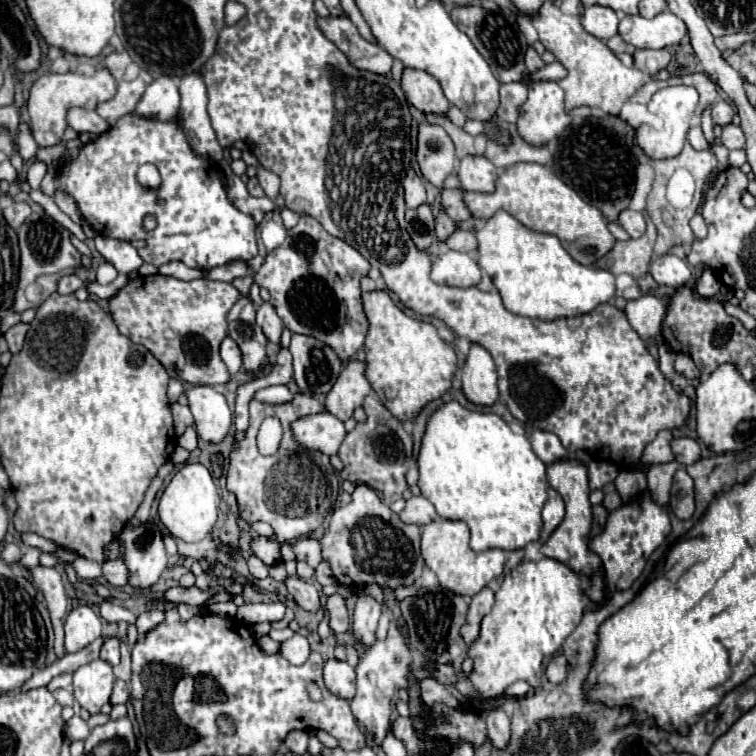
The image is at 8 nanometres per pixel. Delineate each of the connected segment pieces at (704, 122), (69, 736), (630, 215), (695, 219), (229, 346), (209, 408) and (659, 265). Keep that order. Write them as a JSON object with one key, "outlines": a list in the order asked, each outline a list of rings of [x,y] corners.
{"outlines":[[[[710,106],[702,112],[702,116],[700,116],[700,126],[702,126],[704,136],[710,140],[710,146],[712,146],[712,144],[714,144],[714,132],[712,132],[714,124],[712,124],[712,118],[710,118]]],[[[76,714],[76,716],[66,724],[64,738],[66,738],[66,742],[76,742],[76,740],[84,740],[86,736],[88,736],[88,728],[84,726],[84,720]]],[[[624,210],[620,214],[620,226],[632,236],[632,238],[640,238],[644,232],[646,232],[646,220],[640,212],[634,212],[634,210]]],[[[694,214],[694,216],[692,216],[692,220],[690,220],[690,226],[692,226],[692,232],[694,232],[694,236],[696,236],[698,240],[702,240],[702,238],[708,234],[708,230],[706,230],[706,224],[704,224],[704,218],[702,218],[700,214]]],[[[226,336],[226,338],[224,338],[224,342],[222,342],[222,346],[220,346],[220,356],[222,356],[224,364],[228,366],[230,374],[236,374],[236,372],[242,368],[240,348],[238,348],[238,344],[236,344],[230,336]]],[[[212,386],[186,388],[186,396],[198,438],[206,442],[222,442],[232,424],[232,414],[226,398]]],[[[664,254],[650,264],[650,274],[660,286],[670,286],[670,288],[680,288],[690,282],[692,272],[688,264],[674,256],[674,254]]]]}

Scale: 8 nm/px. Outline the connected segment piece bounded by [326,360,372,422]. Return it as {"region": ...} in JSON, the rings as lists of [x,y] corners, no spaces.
{"region":[[[352,360],[348,366],[340,372],[336,384],[326,396],[326,410],[334,414],[338,420],[348,420],[352,412],[362,406],[362,400],[370,392],[370,384],[364,376],[364,362]]]}

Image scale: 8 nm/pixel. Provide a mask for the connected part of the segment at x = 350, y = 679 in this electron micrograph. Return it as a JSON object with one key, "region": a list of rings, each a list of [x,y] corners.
{"region":[[[336,658],[326,660],[324,682],[326,682],[326,688],[340,698],[350,700],[354,696],[356,674],[354,674],[354,668],[348,662],[342,662],[342,660],[336,660]]]}

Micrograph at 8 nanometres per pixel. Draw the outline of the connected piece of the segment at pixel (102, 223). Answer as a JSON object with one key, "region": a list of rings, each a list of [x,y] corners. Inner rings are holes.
{"region":[[[136,114],[122,116],[118,122],[110,126],[110,130],[100,134],[94,142],[84,144],[76,160],[62,166],[56,178],[56,186],[76,200],[82,216],[90,222],[90,226],[98,234],[118,238],[118,240],[144,240],[146,246],[138,248],[138,252],[144,262],[150,262],[154,266],[180,260],[190,268],[208,272],[216,266],[224,266],[234,260],[248,262],[258,254],[252,216],[242,214],[228,200],[218,166],[212,160],[192,152],[176,120],[160,122],[160,120],[146,120]],[[148,162],[154,164],[162,176],[162,184],[158,188],[146,188],[136,180],[138,168]],[[146,214],[154,214],[158,222],[158,226],[152,232],[142,230],[142,218]]]}

